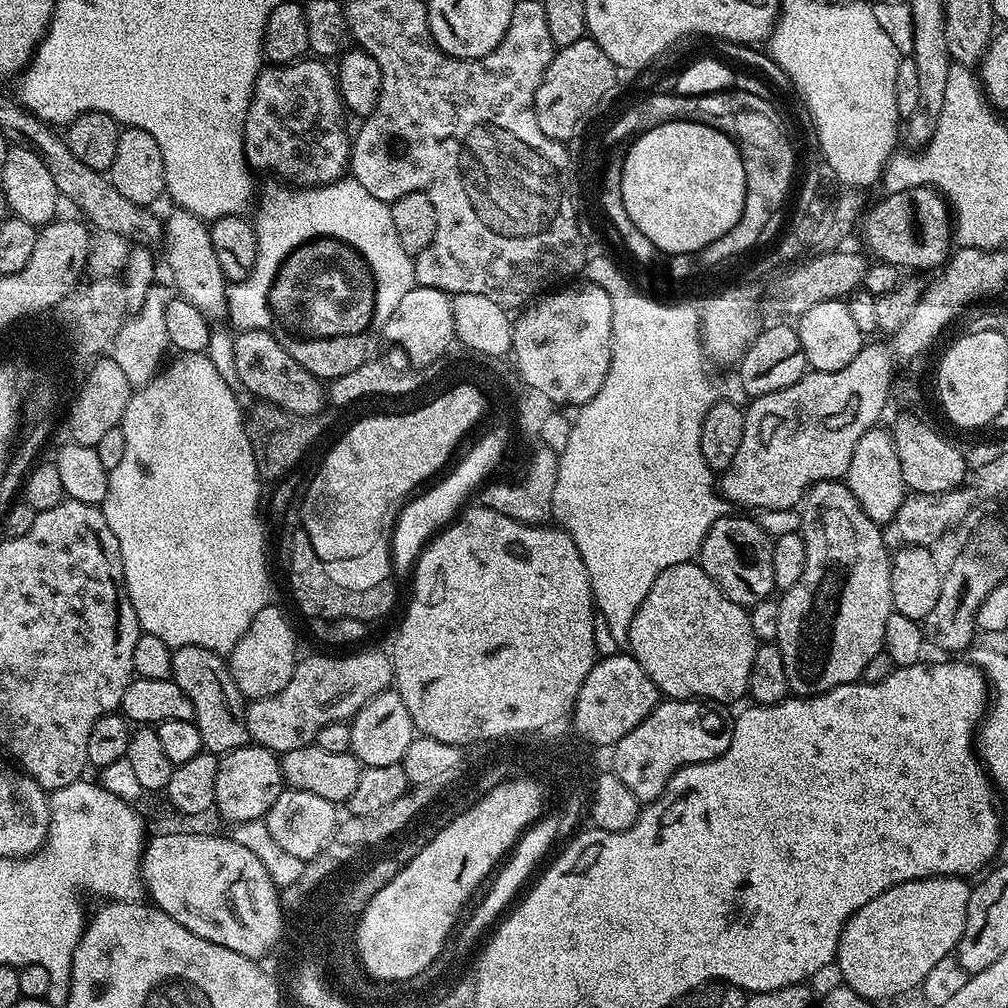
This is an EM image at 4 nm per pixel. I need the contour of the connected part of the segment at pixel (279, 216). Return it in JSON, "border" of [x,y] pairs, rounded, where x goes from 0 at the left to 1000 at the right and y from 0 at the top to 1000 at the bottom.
{"border":[[[338,177],[318,187],[278,186],[282,187],[263,188],[262,199],[252,213],[256,252],[246,275],[227,285],[225,320],[230,320],[234,329],[269,326],[272,316],[266,297],[269,282],[282,258],[299,242],[314,235],[329,235],[353,246],[365,261],[375,287],[369,318],[380,323],[413,282],[413,264],[410,255],[399,248],[399,240],[395,240],[388,205],[366,192],[359,181],[348,177]]]}

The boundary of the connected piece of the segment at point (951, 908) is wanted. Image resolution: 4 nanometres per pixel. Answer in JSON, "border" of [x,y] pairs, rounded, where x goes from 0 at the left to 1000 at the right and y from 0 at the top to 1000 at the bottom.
{"border":[[[920,869],[917,873],[895,875],[871,891],[863,891],[839,915],[831,931],[831,942],[827,953],[833,961],[833,971],[846,986],[854,991],[884,993],[891,986],[902,984],[916,977],[919,966],[935,954],[935,950],[945,947],[952,937],[954,923],[958,923],[958,903],[964,881],[959,872],[950,869]]]}

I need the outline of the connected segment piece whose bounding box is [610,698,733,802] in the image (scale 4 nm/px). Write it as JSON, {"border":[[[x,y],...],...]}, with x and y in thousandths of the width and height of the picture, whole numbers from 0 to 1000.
{"border":[[[660,693],[651,699],[651,702],[644,708],[635,719],[625,724],[620,731],[616,732],[606,743],[607,758],[606,765],[611,767],[613,772],[636,796],[646,796],[658,790],[659,782],[663,779],[663,773],[682,758],[699,758],[702,754],[710,754],[724,740],[726,735],[725,713],[718,714],[711,722],[705,722],[702,714],[698,711],[699,699],[693,693],[688,694],[669,694]]]}

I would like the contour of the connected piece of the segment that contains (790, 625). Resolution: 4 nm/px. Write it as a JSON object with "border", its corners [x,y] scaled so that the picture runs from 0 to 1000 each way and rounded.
{"border":[[[813,476],[805,484],[796,500],[796,531],[800,538],[800,565],[796,565],[796,573],[792,573],[792,577],[788,577],[788,581],[777,584],[776,590],[773,592],[772,629],[768,636],[776,645],[776,658],[780,660],[780,677],[783,688],[790,692],[813,690],[831,681],[850,678],[854,674],[856,665],[862,660],[863,653],[867,653],[875,646],[879,629],[879,613],[883,613],[883,609],[887,605],[883,589],[883,569],[885,568],[883,545],[877,538],[874,521],[859,512],[841,481],[831,476]]]}

